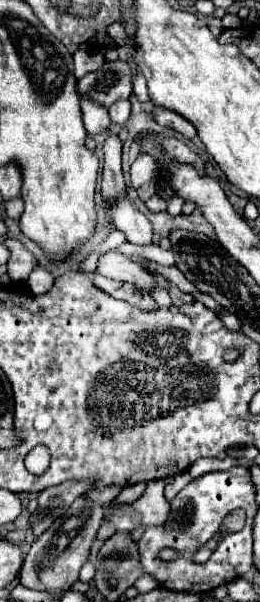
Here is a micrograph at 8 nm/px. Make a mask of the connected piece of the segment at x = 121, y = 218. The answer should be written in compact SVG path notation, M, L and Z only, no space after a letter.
M128 194L120 196L110 204L110 216L116 230L122 230L132 244L152 244L152 224L148 218L136 208L136 204L128 198Z

